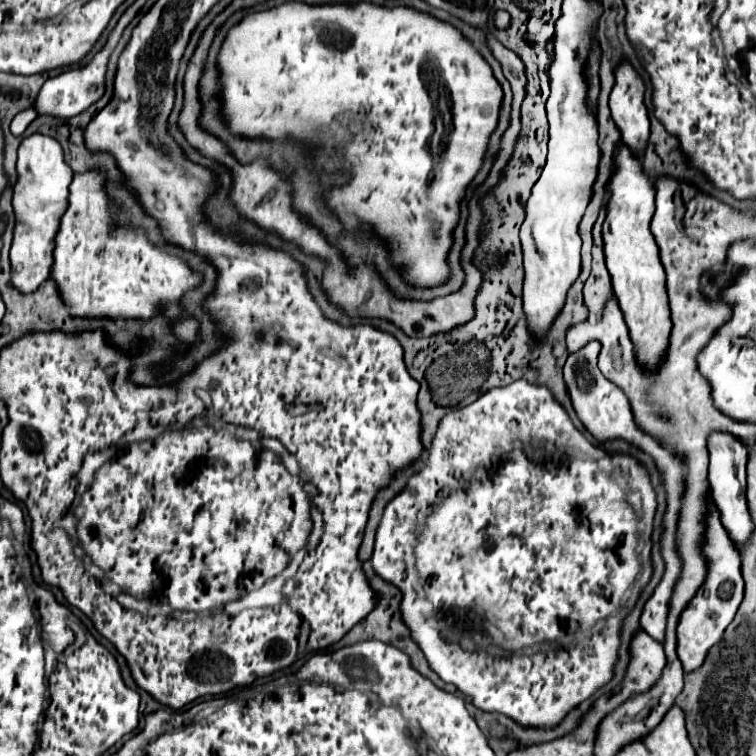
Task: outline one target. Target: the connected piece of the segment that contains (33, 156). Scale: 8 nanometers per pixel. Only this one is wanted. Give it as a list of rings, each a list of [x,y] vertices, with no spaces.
[[[49,135],[25,137],[19,147],[17,159],[17,185],[13,193],[15,229],[11,245],[11,285],[23,293],[35,293],[47,279],[51,269],[51,251],[55,231],[59,231],[59,219],[67,209],[67,191],[73,179],[73,171],[65,161],[61,143]]]

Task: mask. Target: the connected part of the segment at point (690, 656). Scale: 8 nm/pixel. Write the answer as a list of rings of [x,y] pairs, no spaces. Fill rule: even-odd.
[[[711,505],[709,515],[709,529],[703,545],[703,555],[709,561],[709,575],[703,587],[697,591],[693,601],[683,611],[679,625],[677,625],[677,639],[679,639],[679,659],[683,663],[683,671],[691,673],[699,669],[709,653],[709,649],[723,639],[725,629],[735,619],[735,613],[743,601],[743,577],[741,577],[741,559],[739,551],[731,547],[731,539],[727,539],[727,531],[723,531],[719,523],[719,513]]]

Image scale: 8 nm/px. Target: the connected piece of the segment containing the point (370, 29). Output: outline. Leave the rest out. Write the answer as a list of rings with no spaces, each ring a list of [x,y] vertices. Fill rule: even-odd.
[[[285,3],[285,5],[279,5],[271,11],[251,13],[239,25],[235,25],[229,31],[229,35],[221,47],[219,67],[223,73],[223,93],[221,93],[223,113],[227,117],[229,129],[233,133],[239,133],[245,137],[279,139],[283,135],[295,135],[295,133],[307,135],[313,129],[319,129],[323,125],[333,123],[333,119],[337,119],[341,123],[347,121],[347,129],[351,133],[352,139],[346,146],[345,154],[340,155],[340,164],[349,163],[352,166],[354,176],[351,183],[347,187],[343,187],[341,191],[337,191],[337,195],[333,195],[333,199],[331,199],[331,205],[335,207],[337,215],[341,217],[341,221],[345,223],[347,229],[353,229],[357,223],[361,223],[361,225],[365,225],[365,229],[371,227],[371,229],[375,229],[375,233],[389,239],[391,249],[393,249],[393,261],[403,267],[403,273],[409,281],[413,281],[417,285],[425,285],[425,287],[439,285],[439,283],[447,281],[449,269],[445,265],[445,257],[447,257],[447,251],[451,247],[449,235],[451,235],[451,231],[457,223],[457,217],[459,217],[457,201],[461,201],[465,185],[475,177],[473,171],[477,171],[481,165],[481,155],[483,155],[481,151],[487,149],[487,137],[495,129],[499,105],[501,105],[501,95],[503,95],[499,83],[493,77],[491,67],[473,49],[473,45],[467,39],[463,39],[463,35],[453,25],[443,23],[431,15],[413,11],[409,7],[388,8],[369,5],[369,3],[359,3],[355,7],[345,7],[345,5],[309,7],[303,3]],[[443,163],[447,167],[447,175],[441,173]]]

